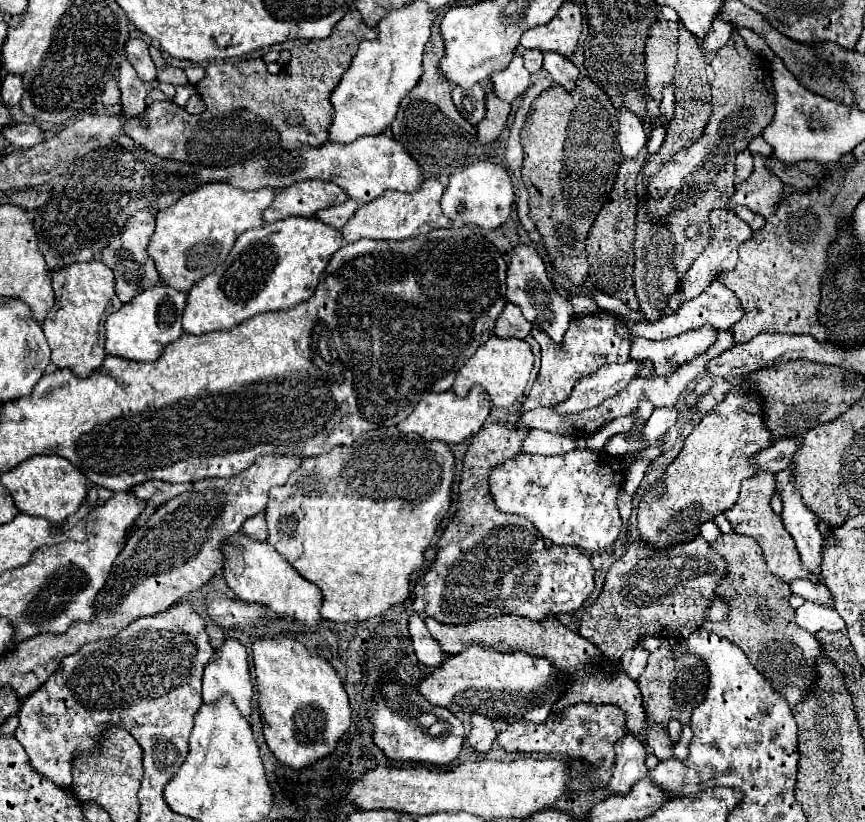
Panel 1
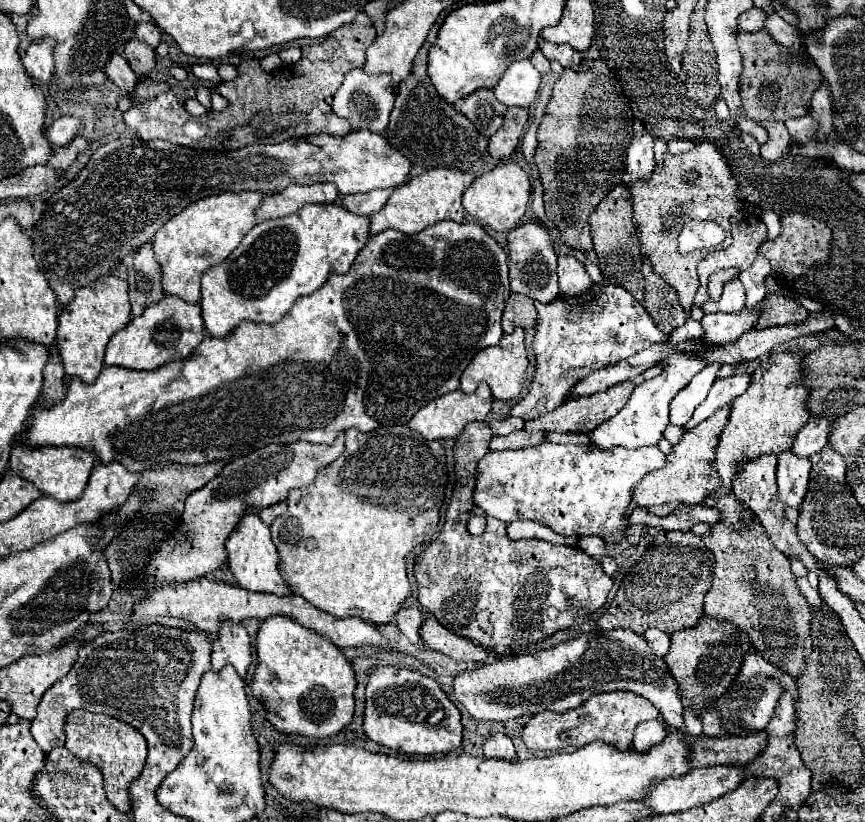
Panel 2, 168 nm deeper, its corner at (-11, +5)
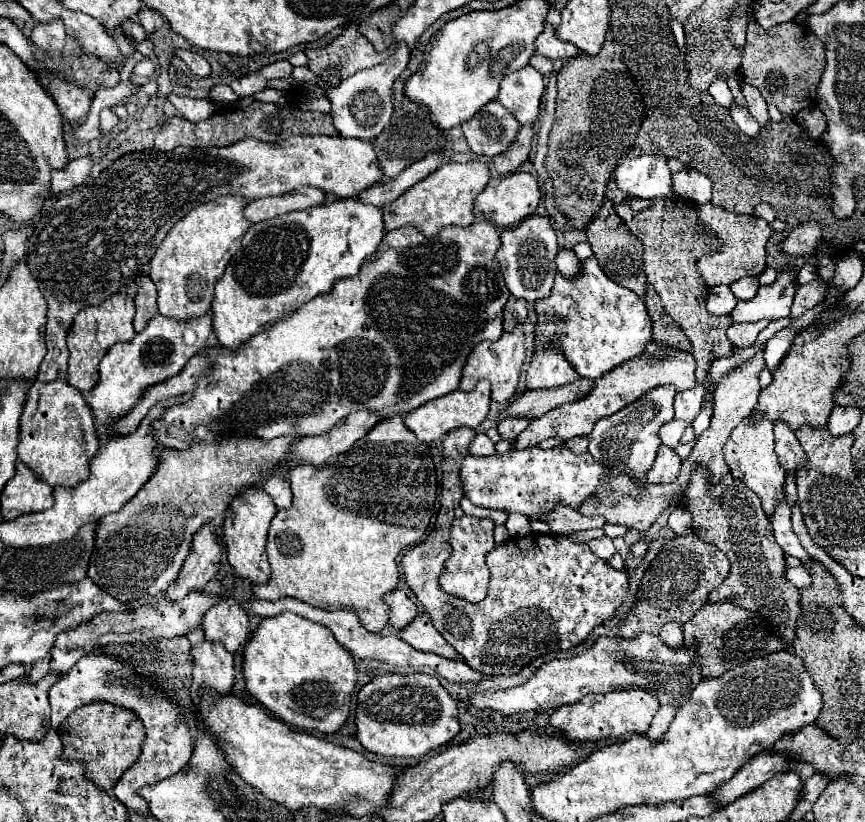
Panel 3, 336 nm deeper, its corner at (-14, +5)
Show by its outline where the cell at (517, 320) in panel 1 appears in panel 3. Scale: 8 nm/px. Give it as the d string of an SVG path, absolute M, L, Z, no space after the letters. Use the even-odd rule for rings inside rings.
M510 297L508 303L504 305L504 331L512 331L518 323L522 323L526 319L526 313L528 313L526 301Z

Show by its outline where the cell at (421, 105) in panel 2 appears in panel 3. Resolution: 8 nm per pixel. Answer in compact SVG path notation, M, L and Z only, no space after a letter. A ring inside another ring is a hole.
M422 33L422 37L416 41L416 47L412 49L412 55L410 55L406 71L402 71L402 77L398 77L398 81L394 83L394 113L392 113L392 121L372 143L374 151L378 153L378 167L382 169L382 181L378 181L378 183L384 183L386 179L396 177L402 169L406 169L408 165L412 165L412 163L420 161L422 157L426 157L426 153L432 153L432 151L442 147L444 133L434 129L432 121L428 119L428 111L422 109L422 105L414 105L410 99L404 97L404 81L418 69L428 39L430 39L430 35Z

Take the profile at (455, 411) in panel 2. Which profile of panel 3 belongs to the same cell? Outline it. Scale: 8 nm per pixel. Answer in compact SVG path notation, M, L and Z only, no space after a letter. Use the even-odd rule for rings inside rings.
M478 381L478 385L464 393L460 389L456 389L454 393L450 395L444 395L444 397L438 397L434 401L428 401L426 405L420 405L418 409L406 413L404 417L404 425L418 437L418 441L422 443L430 443L430 441L436 441L436 439L442 439L446 433L458 429L458 427L470 427L470 429L476 429L488 415L488 409L490 409L490 383L488 381Z

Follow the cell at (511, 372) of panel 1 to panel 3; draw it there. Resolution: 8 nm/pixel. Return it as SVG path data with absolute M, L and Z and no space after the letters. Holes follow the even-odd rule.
M520 325L510 333L502 333L502 337L498 341L482 341L482 343L474 345L474 349L470 351L470 357L466 359L458 389L462 389L462 391L474 389L478 379L488 379L490 391L492 391L492 401L498 401L498 403L510 401L516 393L516 385L518 385L520 367L524 363L524 357L526 357L524 355L524 333L522 333Z

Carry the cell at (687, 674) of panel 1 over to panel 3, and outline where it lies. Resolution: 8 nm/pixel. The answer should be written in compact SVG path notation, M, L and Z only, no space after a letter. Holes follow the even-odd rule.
M726 599L720 603L708 603L690 621L682 625L684 631L684 645L698 643L698 655L702 657L702 677L712 679L720 677L724 671L732 669L734 665L742 663L744 659L764 657L774 651L786 649L786 641L778 637L778 629L772 629L770 617L760 617L754 611L742 609L736 599Z

